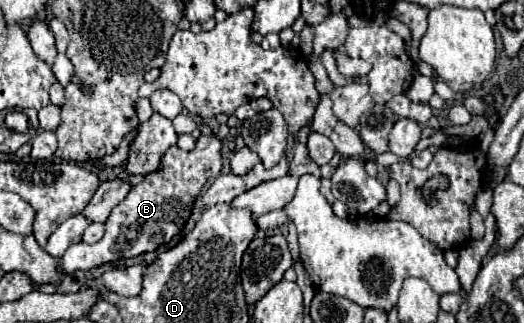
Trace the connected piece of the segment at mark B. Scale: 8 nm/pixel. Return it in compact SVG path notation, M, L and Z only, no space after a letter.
M202 135L196 141L194 151L182 151L178 145L170 147L166 155L162 157L162 167L158 171L146 175L132 191L126 195L126 199L116 205L108 217L106 233L98 243L76 243L72 245L64 257L60 259L60 269L64 273L72 273L76 269L88 271L94 267L100 267L108 261L116 261L120 257L136 257L140 253L148 253L158 249L160 245L168 243L186 223L186 219L192 213L196 197L202 193L204 185L220 175L222 159L220 159L222 141L214 135Z

